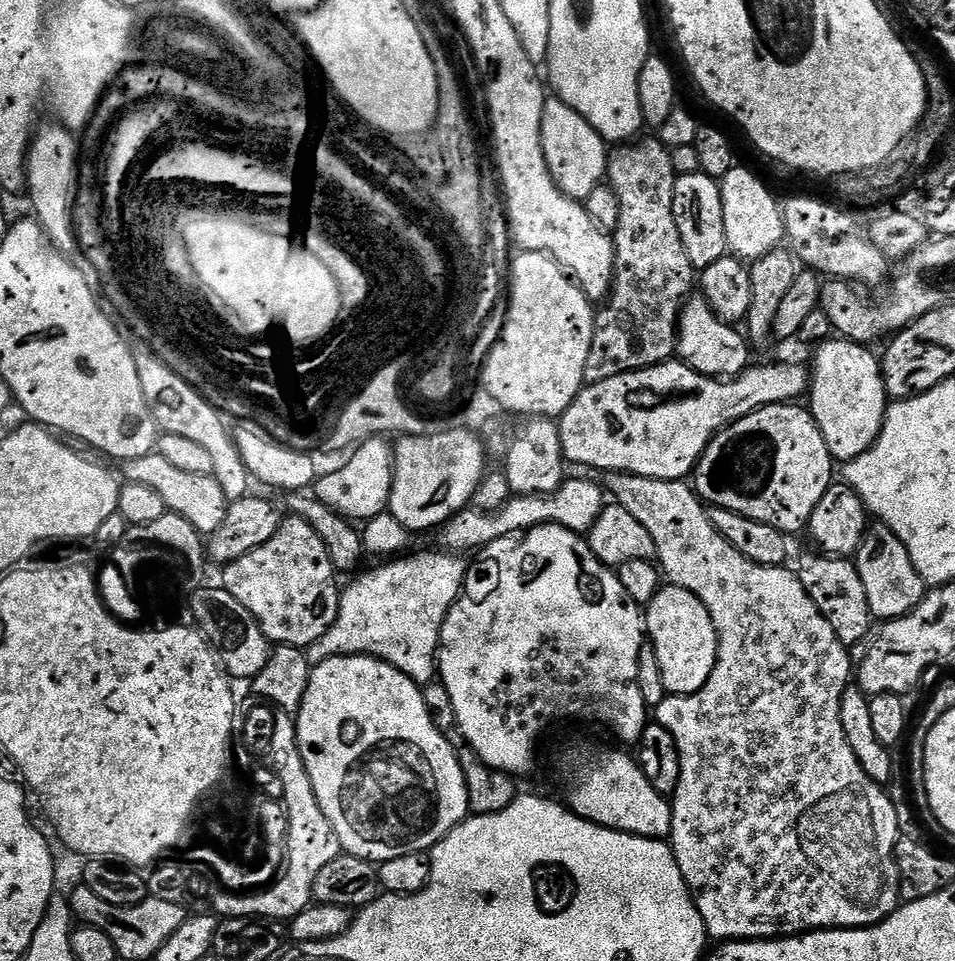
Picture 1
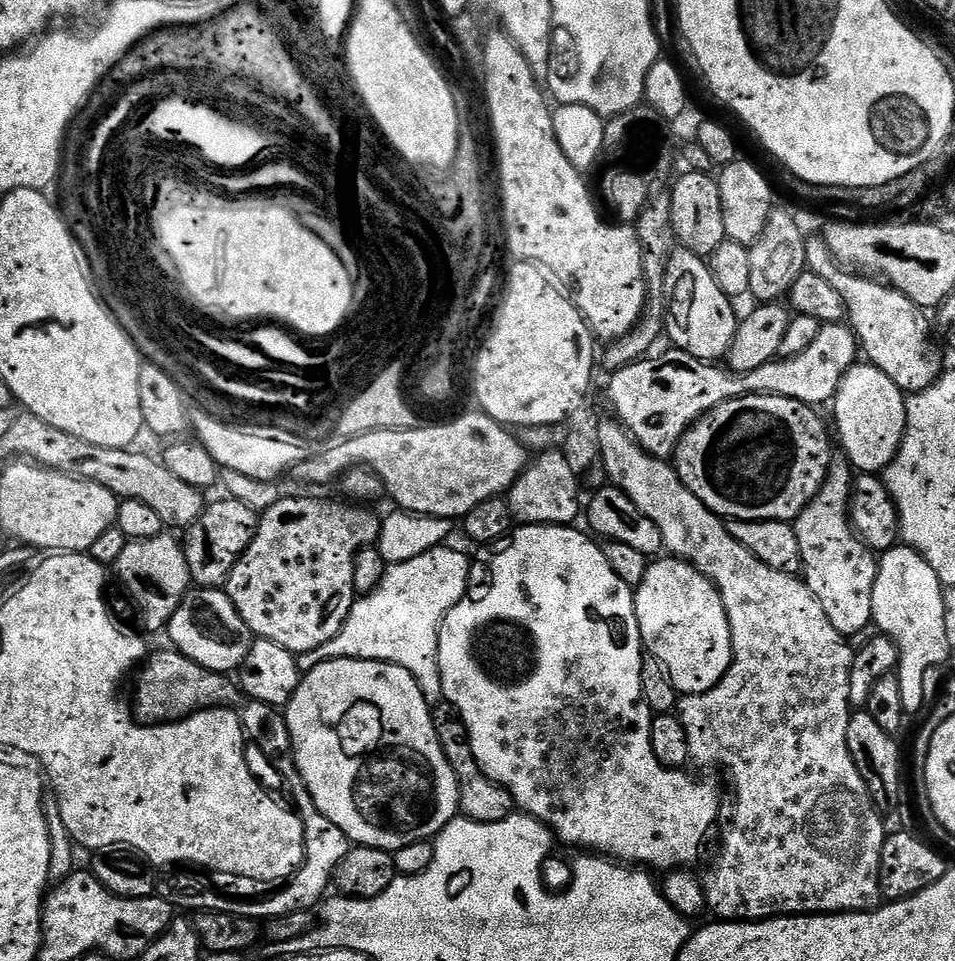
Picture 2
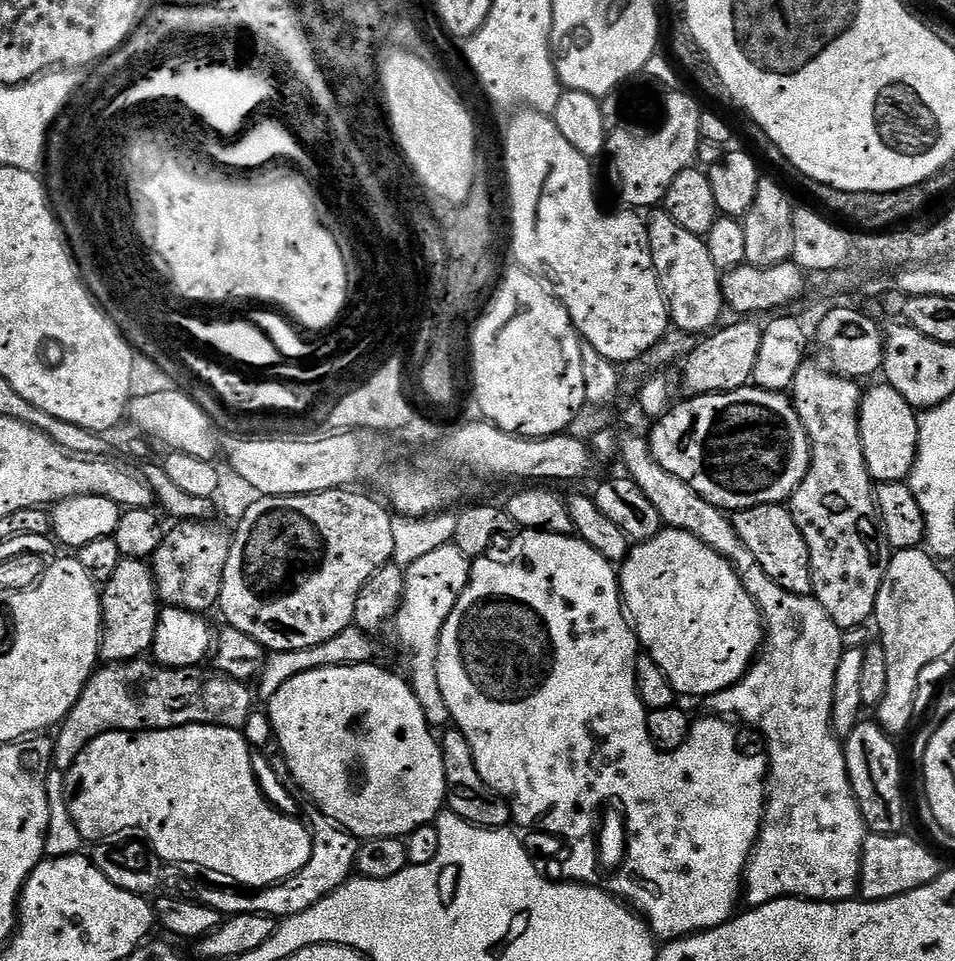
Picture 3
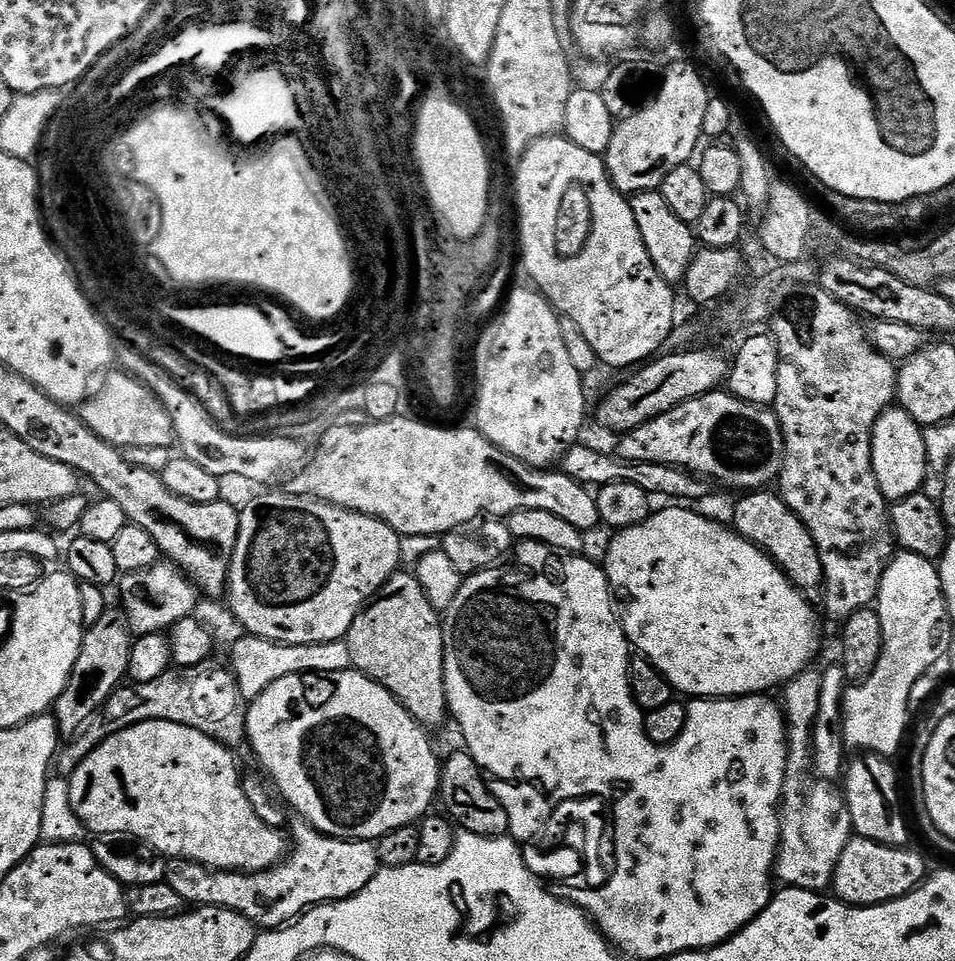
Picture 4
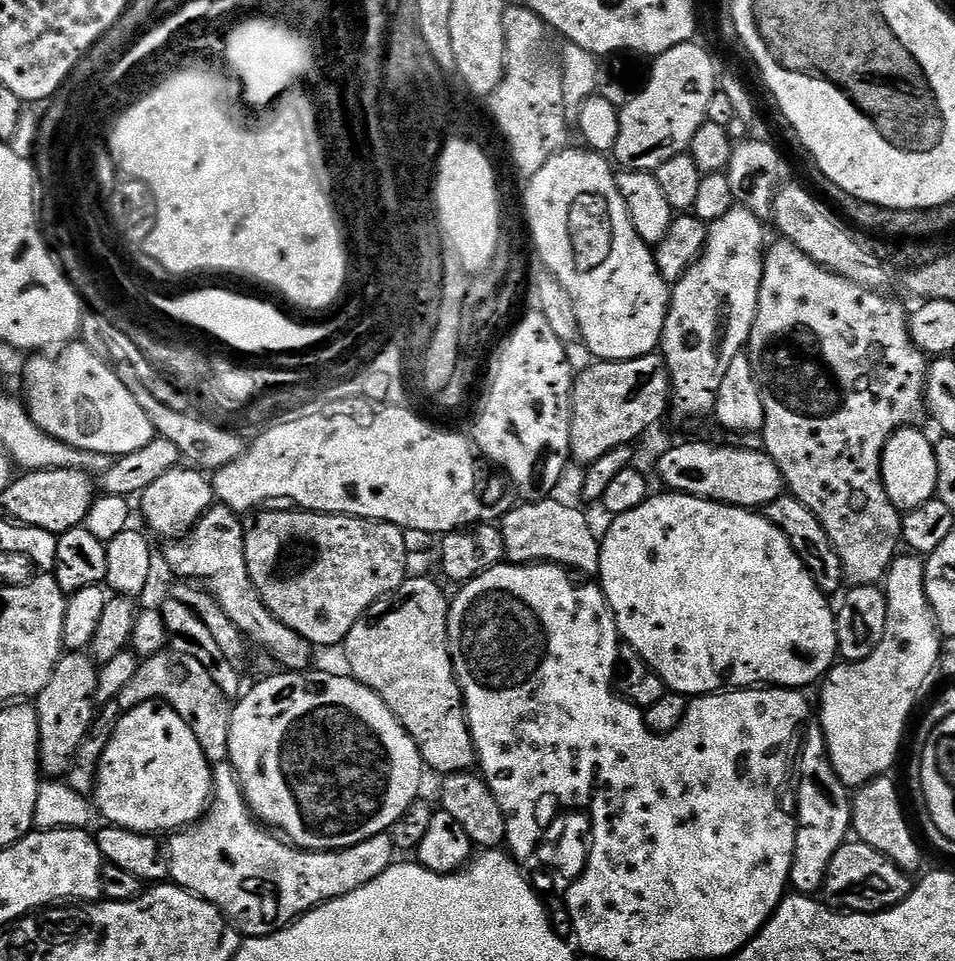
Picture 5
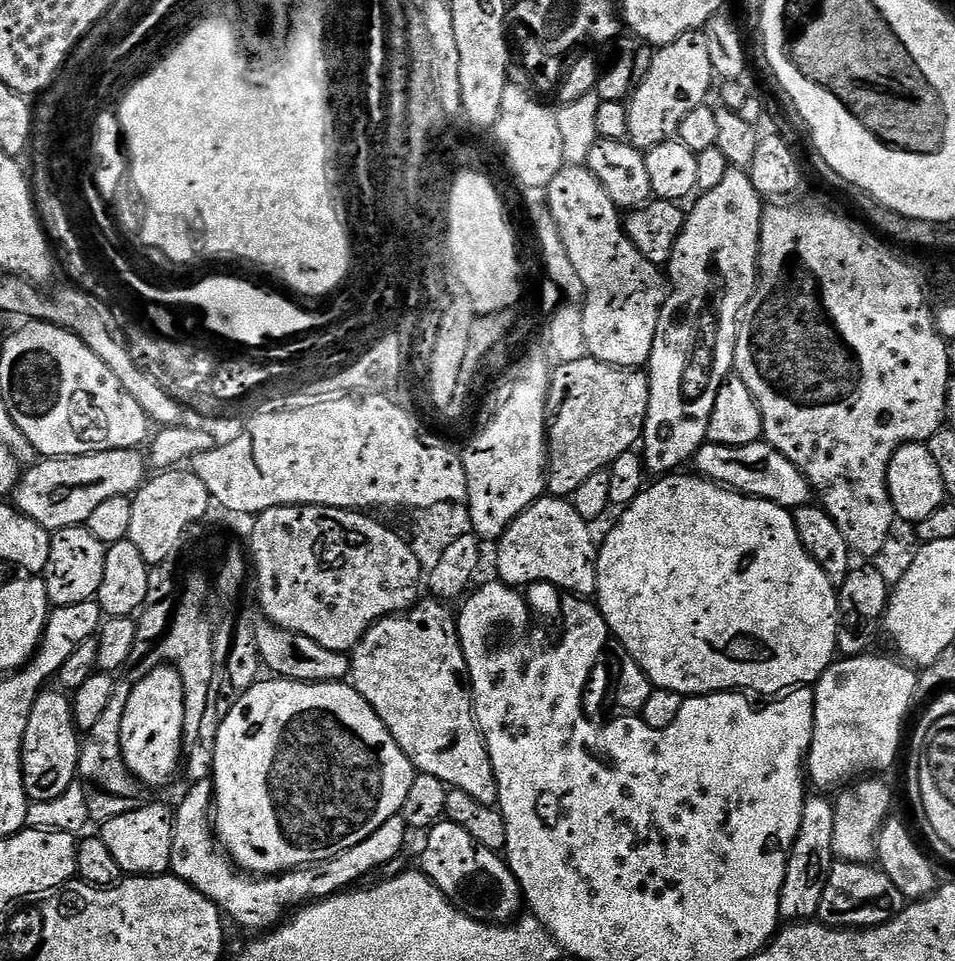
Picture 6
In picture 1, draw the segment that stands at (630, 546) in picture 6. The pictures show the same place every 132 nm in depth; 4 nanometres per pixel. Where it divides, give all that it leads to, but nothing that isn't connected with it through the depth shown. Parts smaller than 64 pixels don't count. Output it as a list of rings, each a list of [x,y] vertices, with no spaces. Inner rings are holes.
[[[671,582],[665,583],[646,606],[646,636],[658,654],[665,693],[693,696],[710,678],[716,665],[718,638],[710,610],[690,590]]]

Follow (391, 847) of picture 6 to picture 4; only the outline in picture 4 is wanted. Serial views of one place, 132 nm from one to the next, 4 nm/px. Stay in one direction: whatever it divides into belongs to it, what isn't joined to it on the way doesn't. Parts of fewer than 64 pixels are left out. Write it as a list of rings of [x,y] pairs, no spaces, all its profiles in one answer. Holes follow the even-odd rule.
[[[293,815],[290,851],[280,863],[262,872],[203,872],[202,864],[192,868],[190,860],[173,859],[168,865],[166,879],[177,894],[192,906],[229,908],[264,930],[281,927],[303,916],[317,904],[345,900],[356,896],[367,886],[382,865],[378,850],[371,840],[339,840],[322,834],[301,816]]]

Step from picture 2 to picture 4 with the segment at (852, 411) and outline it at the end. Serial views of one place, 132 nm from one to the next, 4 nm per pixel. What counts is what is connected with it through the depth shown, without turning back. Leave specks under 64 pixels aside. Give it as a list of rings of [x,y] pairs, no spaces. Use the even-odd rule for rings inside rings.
[[[893,406],[881,414],[872,435],[872,465],[878,478],[878,486],[889,502],[906,498],[925,487],[924,479],[930,476],[926,458],[924,428],[899,406]]]

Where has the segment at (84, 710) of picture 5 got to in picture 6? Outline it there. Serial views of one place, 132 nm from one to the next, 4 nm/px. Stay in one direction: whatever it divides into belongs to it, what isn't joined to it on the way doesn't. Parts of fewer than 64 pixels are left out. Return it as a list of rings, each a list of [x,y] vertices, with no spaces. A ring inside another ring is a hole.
[[[41,691],[40,697],[34,702],[30,718],[26,722],[26,734],[22,742],[22,774],[24,775],[24,789],[29,801],[49,800],[58,798],[62,790],[66,790],[71,784],[77,783],[79,770],[79,756],[82,736],[76,726],[76,720],[72,717],[72,702],[69,693]]]

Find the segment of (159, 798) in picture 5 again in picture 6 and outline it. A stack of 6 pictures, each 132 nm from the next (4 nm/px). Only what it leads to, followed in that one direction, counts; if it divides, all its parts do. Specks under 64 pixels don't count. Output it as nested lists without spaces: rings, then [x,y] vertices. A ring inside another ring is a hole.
[[[165,666],[166,668],[152,668],[148,676],[144,676],[136,684],[136,704],[129,706],[122,718],[121,730],[121,754],[125,767],[131,771],[131,775],[136,776],[145,785],[164,784],[172,775],[176,768],[168,764],[172,756],[176,756],[180,751],[185,751],[183,732],[183,682],[176,667]]]

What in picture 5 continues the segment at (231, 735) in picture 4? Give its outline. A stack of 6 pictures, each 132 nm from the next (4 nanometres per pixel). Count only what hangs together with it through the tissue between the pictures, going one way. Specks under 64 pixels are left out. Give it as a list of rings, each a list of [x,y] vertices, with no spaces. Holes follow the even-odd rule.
[[[172,651],[159,652],[158,655],[149,656],[141,663],[136,677],[126,682],[126,686],[120,691],[119,707],[124,710],[137,708],[147,700],[167,704],[180,715],[186,726],[190,726],[190,730],[194,730],[194,738],[198,738],[200,752],[206,754],[208,763],[214,765],[222,762],[230,750],[233,701],[228,700],[226,694],[222,694],[222,690],[218,688],[214,679],[210,678],[210,673],[202,666],[202,662],[183,651]]]

